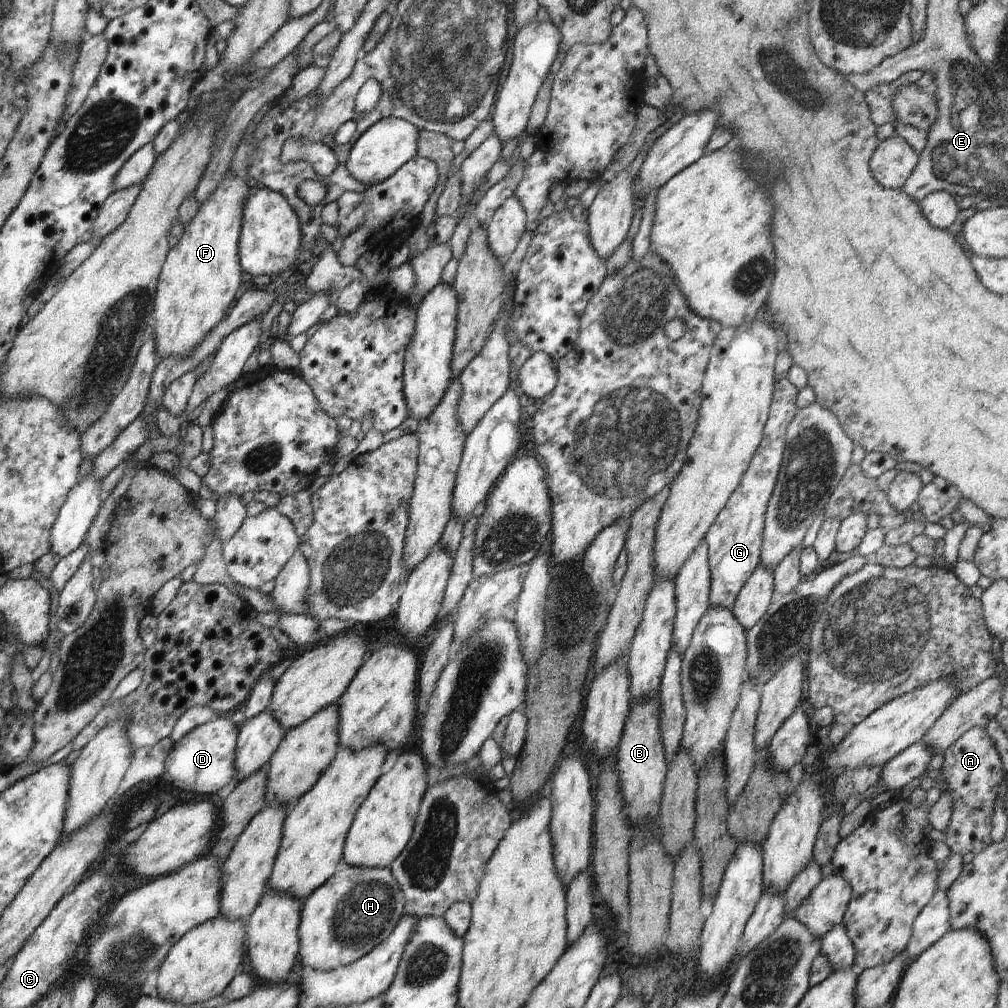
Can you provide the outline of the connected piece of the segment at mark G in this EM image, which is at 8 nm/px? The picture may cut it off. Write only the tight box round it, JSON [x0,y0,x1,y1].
[706,377,799,609]

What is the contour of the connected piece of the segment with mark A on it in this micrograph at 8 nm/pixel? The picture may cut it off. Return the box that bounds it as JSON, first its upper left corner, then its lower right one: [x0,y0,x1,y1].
[933,727,1004,855]

